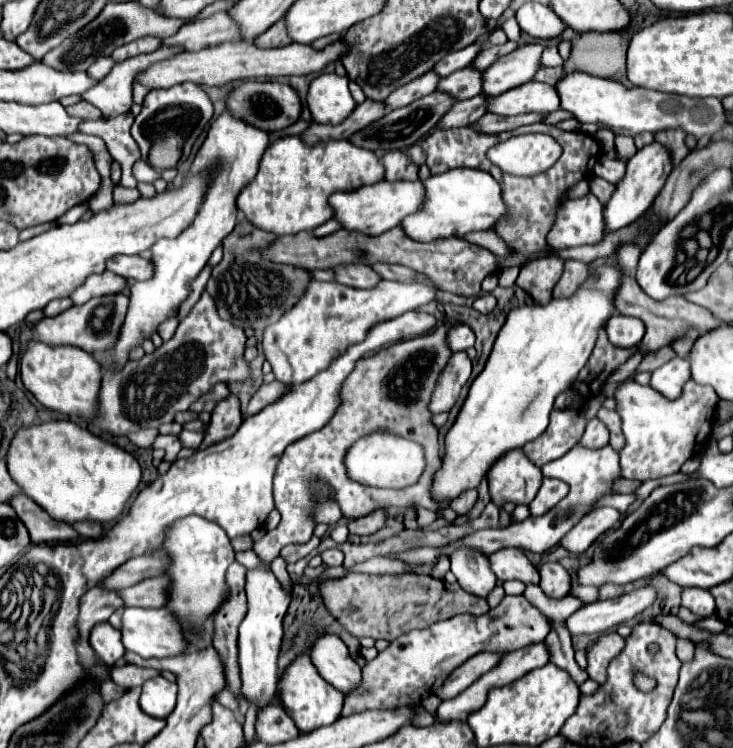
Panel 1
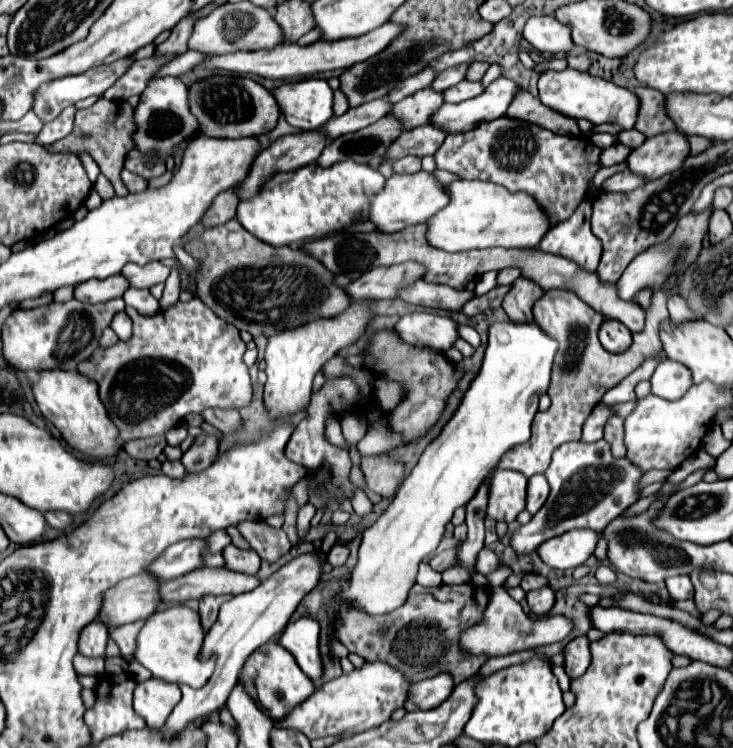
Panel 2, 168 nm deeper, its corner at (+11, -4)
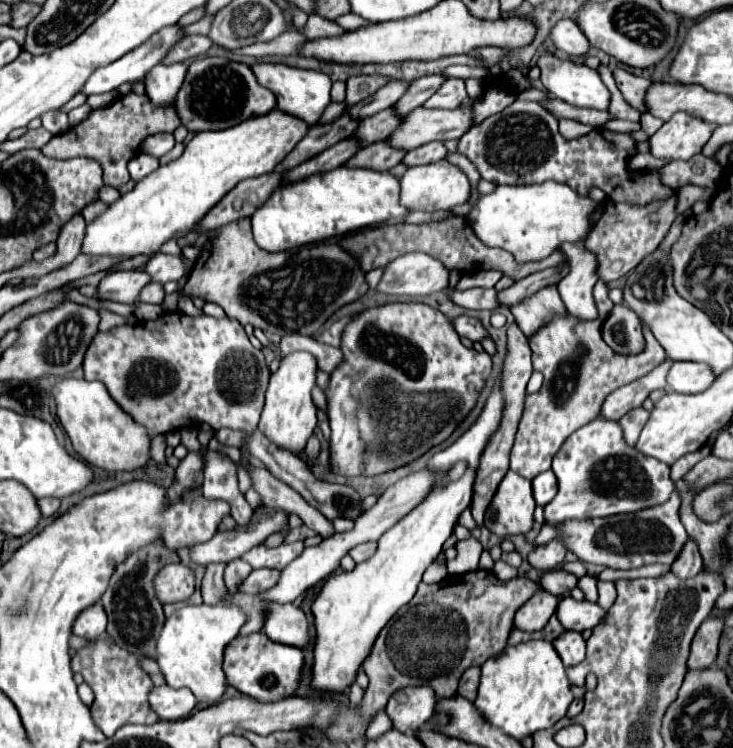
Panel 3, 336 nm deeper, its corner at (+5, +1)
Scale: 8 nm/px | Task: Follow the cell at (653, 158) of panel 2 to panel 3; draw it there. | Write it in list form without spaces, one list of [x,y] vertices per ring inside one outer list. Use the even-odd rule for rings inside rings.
[[[675,113],[667,123],[663,123],[663,127],[653,137],[649,137],[651,155],[665,161],[687,161],[693,155],[701,153],[713,129],[715,127],[699,123],[699,119]]]

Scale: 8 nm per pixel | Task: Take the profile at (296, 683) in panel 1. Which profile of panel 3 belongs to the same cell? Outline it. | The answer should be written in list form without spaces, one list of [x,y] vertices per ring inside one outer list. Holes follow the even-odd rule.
[[[251,635],[251,639],[233,639],[225,651],[223,671],[227,681],[239,689],[241,693],[253,697],[255,701],[281,701],[287,697],[295,697],[301,675],[303,675],[303,651],[291,645],[275,643],[267,639],[267,635]]]

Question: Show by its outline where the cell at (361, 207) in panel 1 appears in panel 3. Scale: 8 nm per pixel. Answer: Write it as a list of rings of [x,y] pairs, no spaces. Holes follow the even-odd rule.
[[[445,159],[421,167],[409,167],[399,183],[401,183],[399,201],[407,211],[425,211],[425,213],[435,213],[441,209],[449,211],[455,205],[463,205],[471,197],[471,185],[465,173],[459,167],[447,163]]]

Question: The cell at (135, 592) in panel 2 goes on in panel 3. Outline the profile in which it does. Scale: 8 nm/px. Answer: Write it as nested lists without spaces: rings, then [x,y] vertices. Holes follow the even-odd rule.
[[[169,563],[155,575],[153,589],[161,603],[185,601],[195,589],[193,571],[181,563]]]

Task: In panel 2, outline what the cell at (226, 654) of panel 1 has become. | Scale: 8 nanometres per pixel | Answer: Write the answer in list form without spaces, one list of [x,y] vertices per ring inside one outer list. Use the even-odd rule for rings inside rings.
[[[203,596],[199,600],[199,616],[201,616],[201,624],[205,626],[205,630],[209,630],[217,616],[219,616],[219,608],[223,602],[227,602],[231,596]]]

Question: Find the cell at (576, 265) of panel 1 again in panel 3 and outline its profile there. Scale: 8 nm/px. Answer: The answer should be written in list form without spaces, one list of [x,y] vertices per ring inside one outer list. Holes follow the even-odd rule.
[[[599,279],[593,289],[599,313],[597,319],[585,321],[571,313],[557,313],[547,325],[543,325],[535,335],[529,337],[529,345],[533,351],[533,369],[541,371],[545,381],[539,393],[527,395],[525,411],[515,435],[515,445],[511,449],[511,469],[525,479],[533,479],[539,473],[551,469],[551,461],[563,441],[573,431],[591,423],[599,415],[599,409],[609,393],[647,375],[667,359],[663,347],[647,327],[643,329],[645,349],[639,355],[619,355],[601,339],[601,323],[613,309],[607,291],[607,283]]]

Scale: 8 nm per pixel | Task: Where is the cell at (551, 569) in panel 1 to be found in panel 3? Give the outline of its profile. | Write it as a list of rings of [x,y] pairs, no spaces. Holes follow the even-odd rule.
[[[537,591],[517,613],[513,625],[523,631],[539,631],[545,627],[549,617],[555,613],[559,603],[559,597],[547,593],[547,591]]]

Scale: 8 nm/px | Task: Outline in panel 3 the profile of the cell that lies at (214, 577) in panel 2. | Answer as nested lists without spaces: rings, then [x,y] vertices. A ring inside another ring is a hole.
[[[255,569],[251,571],[241,583],[239,583],[239,593],[255,593],[255,591],[263,591],[267,587],[275,585],[275,579],[279,577],[277,569]]]

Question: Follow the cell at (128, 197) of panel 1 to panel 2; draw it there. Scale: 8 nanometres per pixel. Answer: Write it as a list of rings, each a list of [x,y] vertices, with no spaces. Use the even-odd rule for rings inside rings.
[[[99,98],[91,108],[77,110],[73,132],[65,140],[45,146],[45,150],[53,152],[53,154],[57,154],[57,152],[73,152],[73,154],[87,152],[97,162],[101,174],[113,184],[117,196],[129,194],[121,180],[121,170],[123,170],[125,156],[131,148],[133,148],[133,106],[129,106],[129,102],[111,102],[105,98]]]

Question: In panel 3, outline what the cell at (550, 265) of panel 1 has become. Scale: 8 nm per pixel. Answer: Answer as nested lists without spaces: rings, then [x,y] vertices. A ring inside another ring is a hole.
[[[547,285],[547,287],[539,289],[537,293],[533,293],[531,297],[523,299],[521,303],[511,305],[515,323],[527,337],[531,333],[535,333],[539,327],[543,327],[543,323],[547,323],[547,319],[551,319],[551,315],[555,311],[559,311],[559,313],[565,311],[555,285]]]

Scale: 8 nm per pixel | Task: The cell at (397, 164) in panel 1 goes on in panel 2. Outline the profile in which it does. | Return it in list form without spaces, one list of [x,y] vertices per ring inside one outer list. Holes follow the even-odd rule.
[[[405,156],[397,162],[393,162],[393,168],[397,174],[413,174],[417,170],[421,170],[421,158],[417,156]]]

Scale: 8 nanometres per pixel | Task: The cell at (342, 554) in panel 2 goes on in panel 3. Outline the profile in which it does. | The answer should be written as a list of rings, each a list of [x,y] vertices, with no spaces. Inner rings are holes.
[[[361,543],[361,545],[353,547],[353,549],[349,551],[349,555],[353,557],[353,561],[355,561],[355,563],[359,563],[359,561],[367,559],[373,551],[375,551],[375,543]]]

